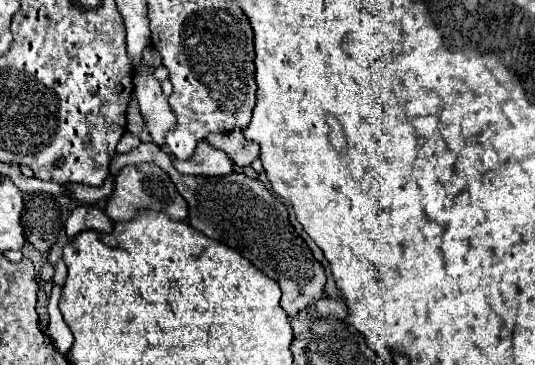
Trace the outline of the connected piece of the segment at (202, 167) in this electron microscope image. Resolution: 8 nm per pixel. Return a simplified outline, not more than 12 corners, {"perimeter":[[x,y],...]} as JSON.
{"perimeter":[[206,140],[198,142],[194,160],[178,172],[192,176],[226,176],[234,162]]}

